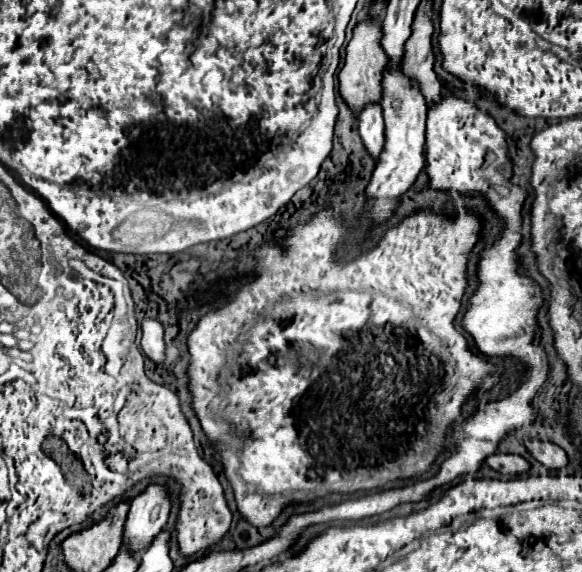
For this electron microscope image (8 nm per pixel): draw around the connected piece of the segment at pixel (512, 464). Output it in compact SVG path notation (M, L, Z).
M494 454L486 460L486 464L506 478L520 476L530 470L530 464L522 456L514 456L514 454Z

